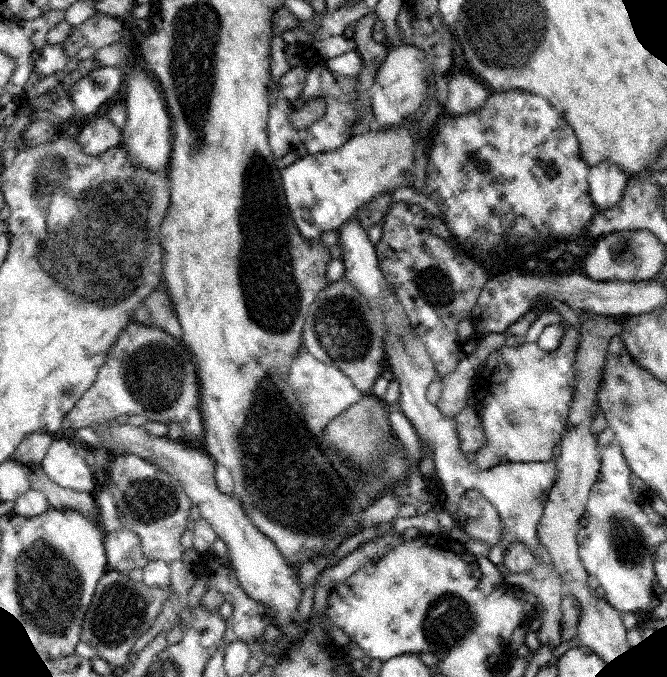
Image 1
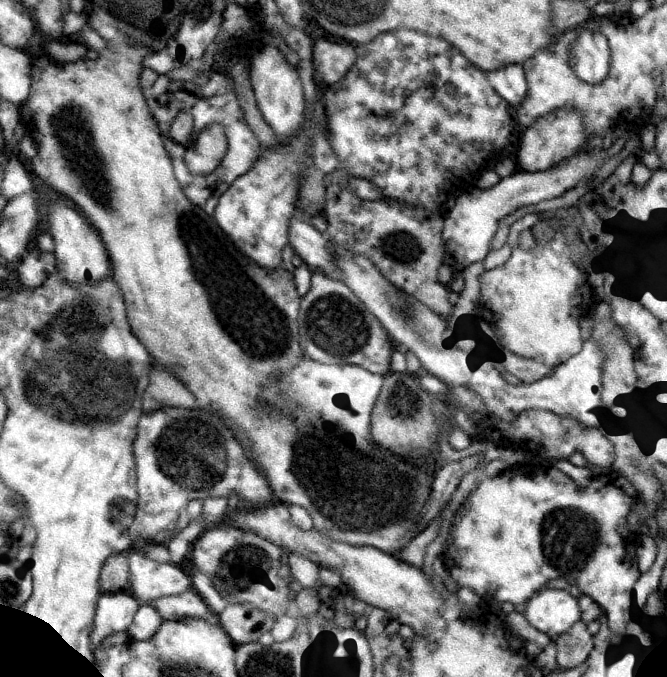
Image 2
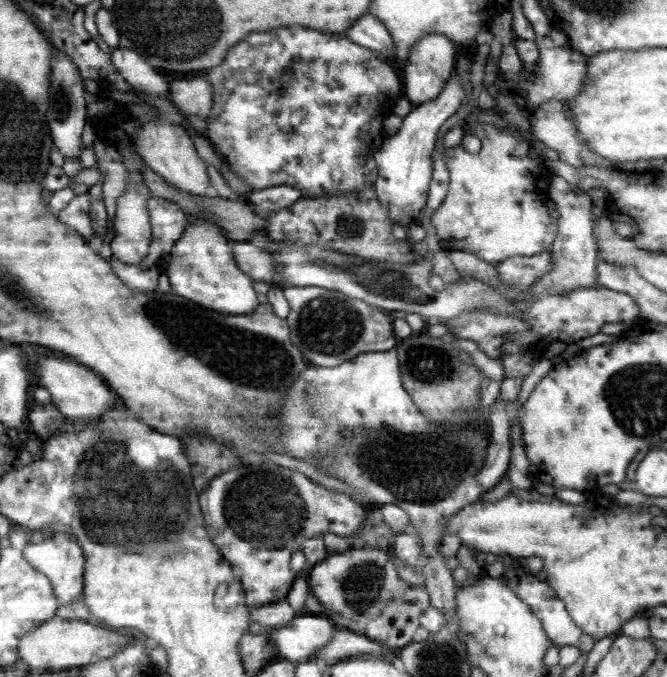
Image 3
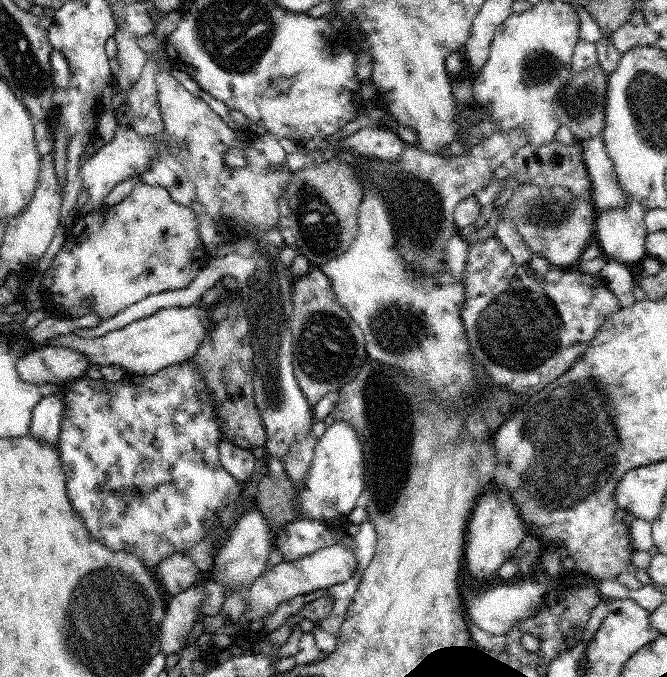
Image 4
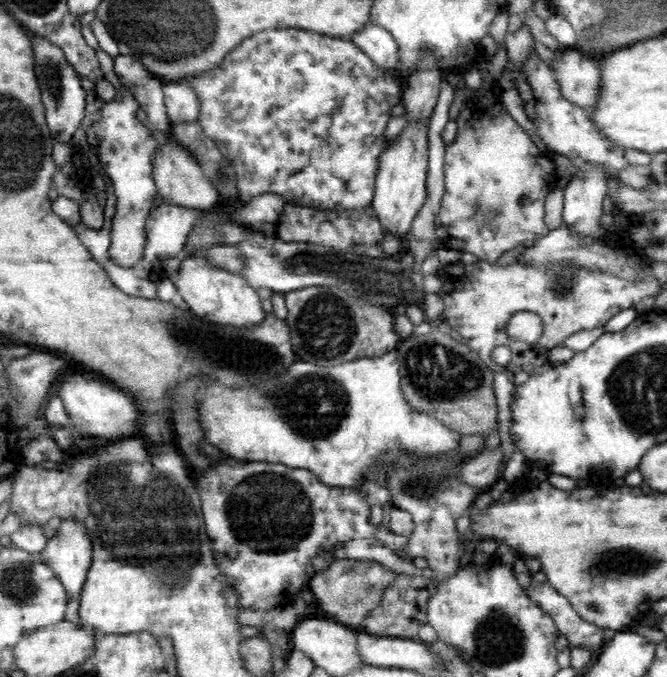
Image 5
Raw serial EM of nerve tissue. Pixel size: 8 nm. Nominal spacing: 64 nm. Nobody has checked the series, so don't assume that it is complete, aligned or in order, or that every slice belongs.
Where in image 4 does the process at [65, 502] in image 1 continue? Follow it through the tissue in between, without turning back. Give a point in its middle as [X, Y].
[609, 192]

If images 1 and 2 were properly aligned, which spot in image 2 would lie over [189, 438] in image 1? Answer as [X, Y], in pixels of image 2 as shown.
[250, 493]

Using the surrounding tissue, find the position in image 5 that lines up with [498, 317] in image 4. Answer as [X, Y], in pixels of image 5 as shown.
[290, 500]

